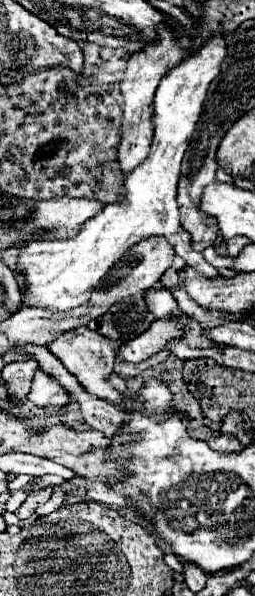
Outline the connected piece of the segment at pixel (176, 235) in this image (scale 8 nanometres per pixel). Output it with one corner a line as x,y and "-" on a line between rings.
211,36
205,48
179,62
161,80
155,92
155,112
151,116
151,152
143,160
143,164
137,166
135,172
127,174
119,200
105,204
93,218
79,226
77,234
69,236
67,240
33,240
21,250
17,266
25,274
25,304
49,310
69,310
81,306
89,300
91,292
97,288
99,280
107,274
107,270
115,262
119,262
123,252
147,236
165,236
173,244
175,252
187,262
187,266
191,266
195,272
203,274
209,280
219,278
219,272
199,252
191,248
189,234
181,230
175,196
181,158
199,120
207,88
217,76
219,66
225,58
225,46
227,42
223,36

